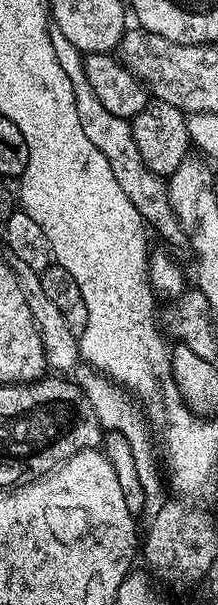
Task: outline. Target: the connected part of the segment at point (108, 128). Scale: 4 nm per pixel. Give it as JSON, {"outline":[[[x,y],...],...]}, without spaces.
{"outline":[[[55,27],[50,28],[49,34],[51,43],[55,47],[55,60],[59,62],[59,67],[63,67],[67,79],[71,79],[71,91],[75,91],[75,111],[79,111],[79,124],[83,127],[87,139],[91,139],[91,143],[95,143],[95,147],[103,151],[107,163],[111,166],[111,172],[115,175],[115,180],[119,182],[119,188],[126,193],[127,199],[131,199],[131,203],[135,203],[146,226],[152,232],[154,229],[165,241],[184,242],[185,232],[171,207],[168,184],[143,163],[143,155],[139,155],[139,147],[135,147],[132,124],[126,118],[111,115],[111,111],[107,111],[103,103],[99,103],[91,83],[87,83],[85,59],[75,47],[75,43],[70,43],[64,37],[63,31]]]}

